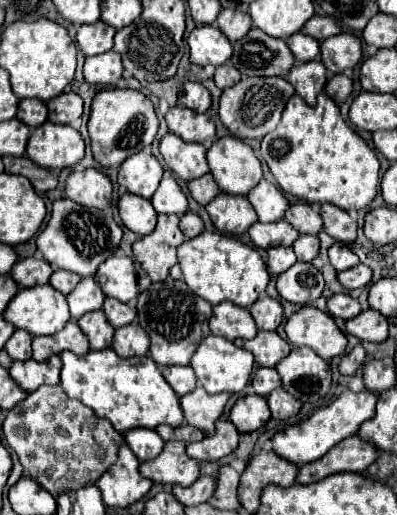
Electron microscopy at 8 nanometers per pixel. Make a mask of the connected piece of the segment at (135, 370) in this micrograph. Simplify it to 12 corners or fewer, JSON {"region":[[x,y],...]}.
{"region":[[63,351],[65,393],[119,433],[183,423],[149,355]]}

